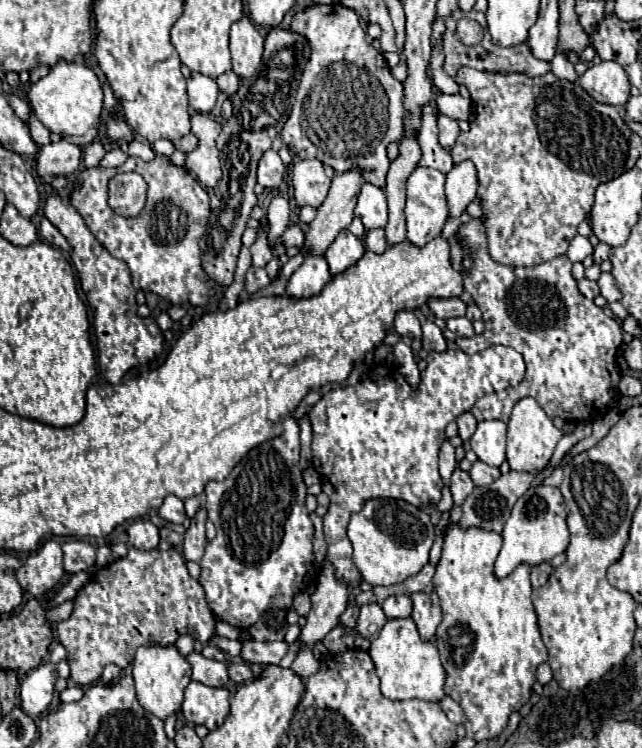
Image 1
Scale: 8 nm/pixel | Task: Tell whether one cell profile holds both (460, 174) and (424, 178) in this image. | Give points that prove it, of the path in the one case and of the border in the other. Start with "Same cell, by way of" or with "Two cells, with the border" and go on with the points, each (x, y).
Two cells, with the border (446, 174), (444, 194), (446, 195), (448, 205), (448, 218)

